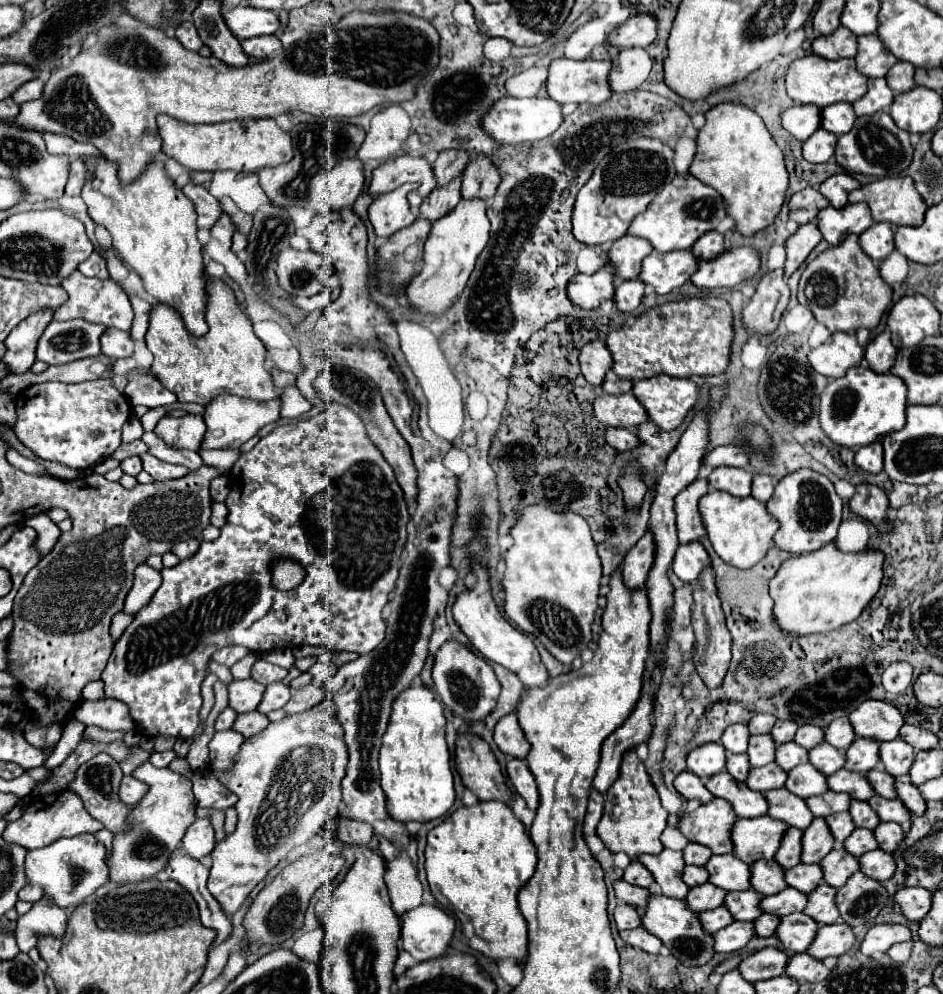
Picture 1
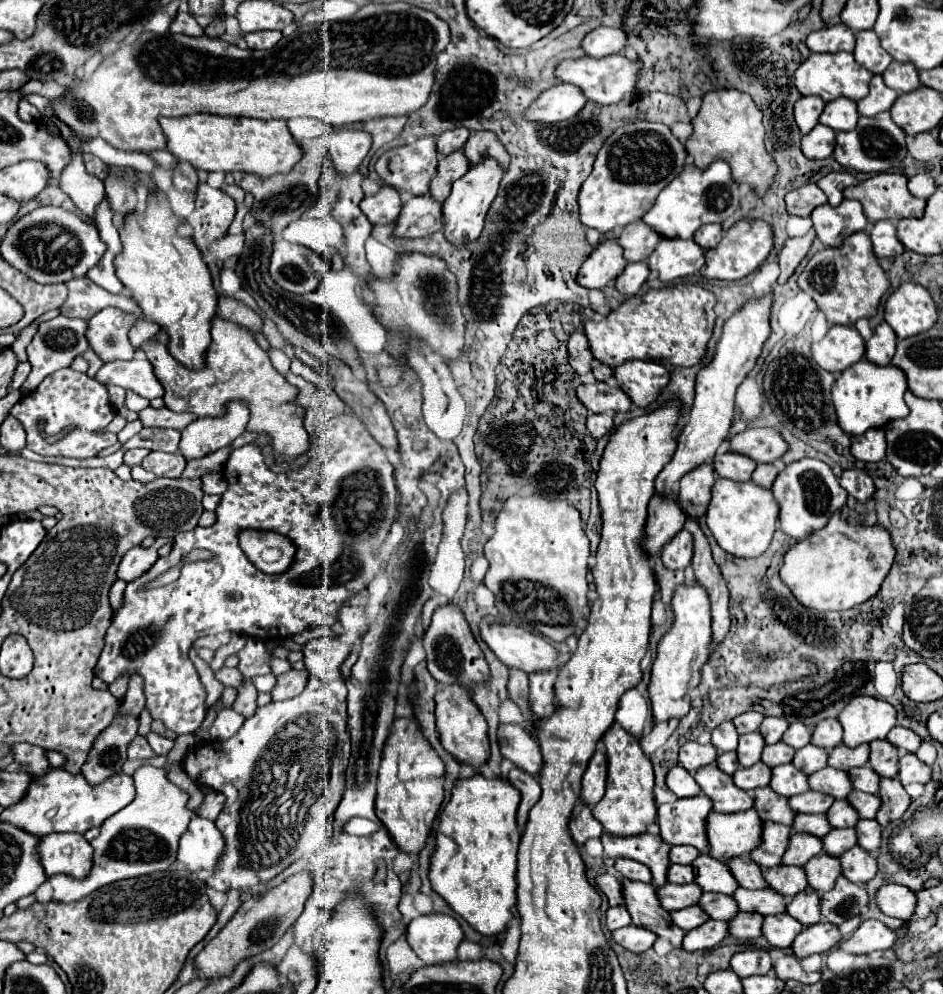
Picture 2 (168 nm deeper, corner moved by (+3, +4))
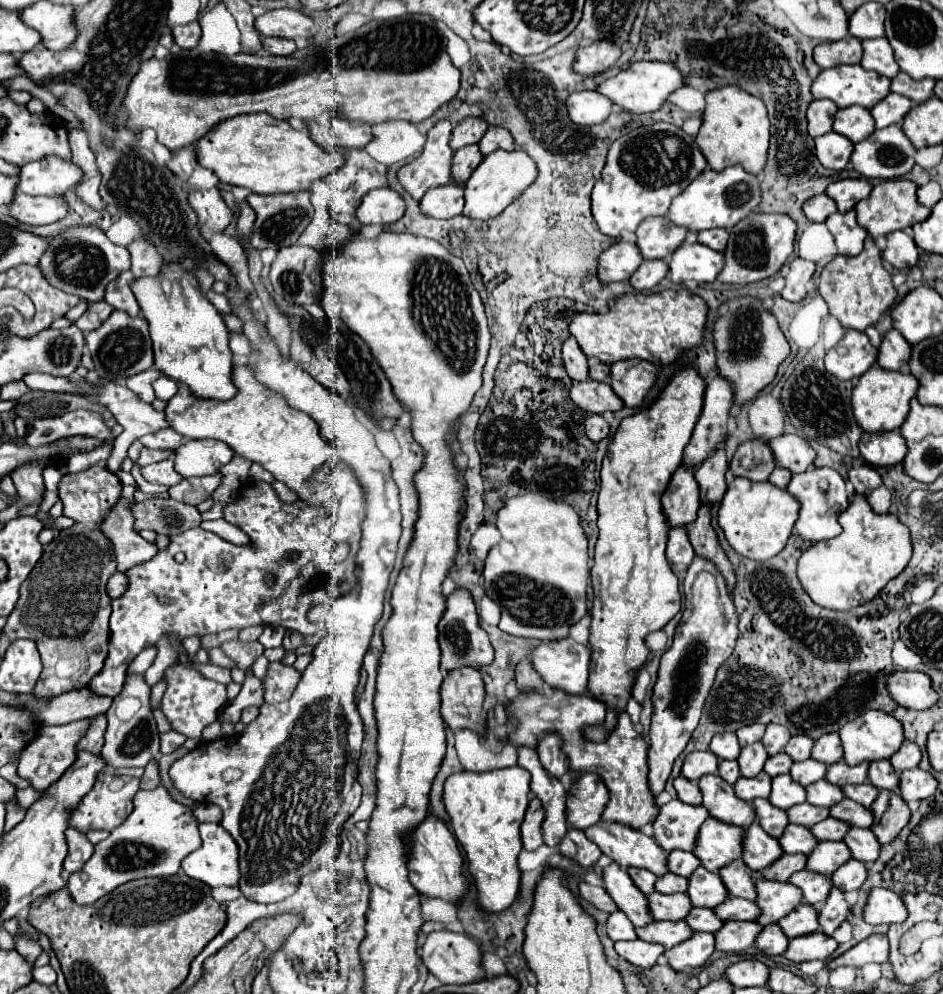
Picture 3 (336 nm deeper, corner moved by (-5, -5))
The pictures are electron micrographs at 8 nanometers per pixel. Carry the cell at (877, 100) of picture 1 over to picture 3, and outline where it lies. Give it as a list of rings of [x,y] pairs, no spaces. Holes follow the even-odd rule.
[[[890,92],[882,102],[878,102],[870,112],[876,120],[876,128],[886,128],[892,124],[900,124],[904,116],[910,112],[912,102],[906,96]]]

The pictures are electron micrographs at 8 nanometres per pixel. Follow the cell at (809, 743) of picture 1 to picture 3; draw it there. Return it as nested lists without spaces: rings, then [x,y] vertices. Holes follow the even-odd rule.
[[[792,736],[784,750],[786,750],[786,754],[792,756],[794,760],[808,760],[812,746],[814,746],[812,738],[808,738],[808,736]]]

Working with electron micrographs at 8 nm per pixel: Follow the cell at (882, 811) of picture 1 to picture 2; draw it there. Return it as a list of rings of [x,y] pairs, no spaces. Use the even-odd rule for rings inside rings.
[[[852,791],[846,799],[850,801],[850,805],[858,811],[862,819],[876,819],[876,809],[880,809],[880,797],[870,795],[870,793]]]

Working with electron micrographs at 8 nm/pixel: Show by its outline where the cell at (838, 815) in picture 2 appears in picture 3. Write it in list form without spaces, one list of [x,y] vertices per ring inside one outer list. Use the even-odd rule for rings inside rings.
[[[826,818],[822,822],[818,822],[816,826],[810,828],[810,832],[814,834],[816,840],[842,840],[844,834],[848,832],[848,824],[836,818]]]

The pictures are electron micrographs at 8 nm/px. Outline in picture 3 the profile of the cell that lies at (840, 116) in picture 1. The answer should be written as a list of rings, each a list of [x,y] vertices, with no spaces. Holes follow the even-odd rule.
[[[852,106],[852,108],[844,108],[844,110],[836,112],[834,132],[840,132],[854,144],[868,138],[874,130],[876,130],[874,118],[870,116],[870,110],[866,110],[866,108]]]

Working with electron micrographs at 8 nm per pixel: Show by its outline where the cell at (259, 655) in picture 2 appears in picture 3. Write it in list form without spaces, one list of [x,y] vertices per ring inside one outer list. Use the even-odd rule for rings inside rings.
[[[234,638],[232,642],[224,642],[222,646],[224,654],[228,654],[228,658],[232,658],[236,662],[236,666],[244,672],[248,672],[256,660],[258,654],[264,652],[264,646],[260,642],[240,642],[238,638]]]

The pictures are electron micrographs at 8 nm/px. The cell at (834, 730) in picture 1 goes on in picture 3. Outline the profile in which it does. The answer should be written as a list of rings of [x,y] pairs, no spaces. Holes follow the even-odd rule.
[[[832,732],[832,734],[820,736],[820,738],[814,742],[812,758],[818,760],[818,762],[824,762],[824,764],[828,764],[828,766],[834,764],[834,762],[840,762],[840,760],[842,760],[842,746],[840,746],[838,734]]]

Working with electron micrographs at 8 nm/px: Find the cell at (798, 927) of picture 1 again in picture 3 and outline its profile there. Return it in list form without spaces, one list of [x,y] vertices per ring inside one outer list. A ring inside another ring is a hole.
[[[770,924],[762,928],[754,946],[768,956],[778,956],[778,954],[784,954],[784,950],[788,948],[788,938],[784,936],[778,924]]]

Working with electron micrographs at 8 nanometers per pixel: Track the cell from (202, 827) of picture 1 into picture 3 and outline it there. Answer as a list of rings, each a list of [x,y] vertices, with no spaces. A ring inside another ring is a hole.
[[[212,822],[198,824],[202,846],[188,854],[182,862],[182,870],[210,888],[218,886],[238,886],[238,846],[234,838],[220,826]]]

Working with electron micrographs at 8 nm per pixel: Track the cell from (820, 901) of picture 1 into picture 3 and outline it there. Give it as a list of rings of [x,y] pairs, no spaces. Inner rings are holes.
[[[800,904],[788,916],[784,916],[778,926],[784,930],[784,934],[788,934],[788,938],[812,934],[818,930],[818,912],[814,906]]]

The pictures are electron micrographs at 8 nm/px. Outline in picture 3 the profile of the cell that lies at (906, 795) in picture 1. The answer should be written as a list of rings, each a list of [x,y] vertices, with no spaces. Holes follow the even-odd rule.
[[[882,790],[870,810],[874,814],[874,824],[870,826],[870,830],[876,834],[880,844],[892,842],[910,820],[906,802],[890,790]]]

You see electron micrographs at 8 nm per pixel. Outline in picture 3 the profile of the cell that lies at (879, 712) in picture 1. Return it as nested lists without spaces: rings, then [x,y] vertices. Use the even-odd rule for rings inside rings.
[[[868,710],[864,714],[860,714],[852,722],[848,722],[838,734],[840,734],[842,746],[844,746],[844,762],[850,766],[856,766],[860,762],[888,760],[892,754],[896,754],[896,750],[904,742],[902,724],[894,716],[890,716],[882,710]]]

